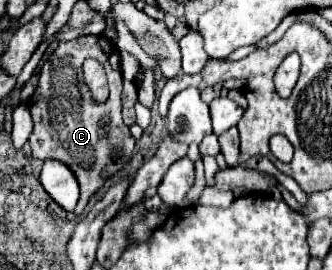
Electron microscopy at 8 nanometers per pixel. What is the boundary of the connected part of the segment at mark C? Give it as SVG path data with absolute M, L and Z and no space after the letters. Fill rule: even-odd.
M83 36L71 42L59 42L41 68L39 88L29 100L29 110L35 124L29 136L31 154L39 160L55 158L73 168L81 186L81 198L75 206L75 214L81 214L91 194L101 188L103 182L121 168L121 164L125 164L127 154L133 152L135 146L129 126L121 120L121 68L117 46L105 36ZM87 58L101 62L107 72L111 94L105 104L95 104L83 82L81 64ZM105 118L107 124L101 126ZM115 152L119 152L121 158L113 160Z

